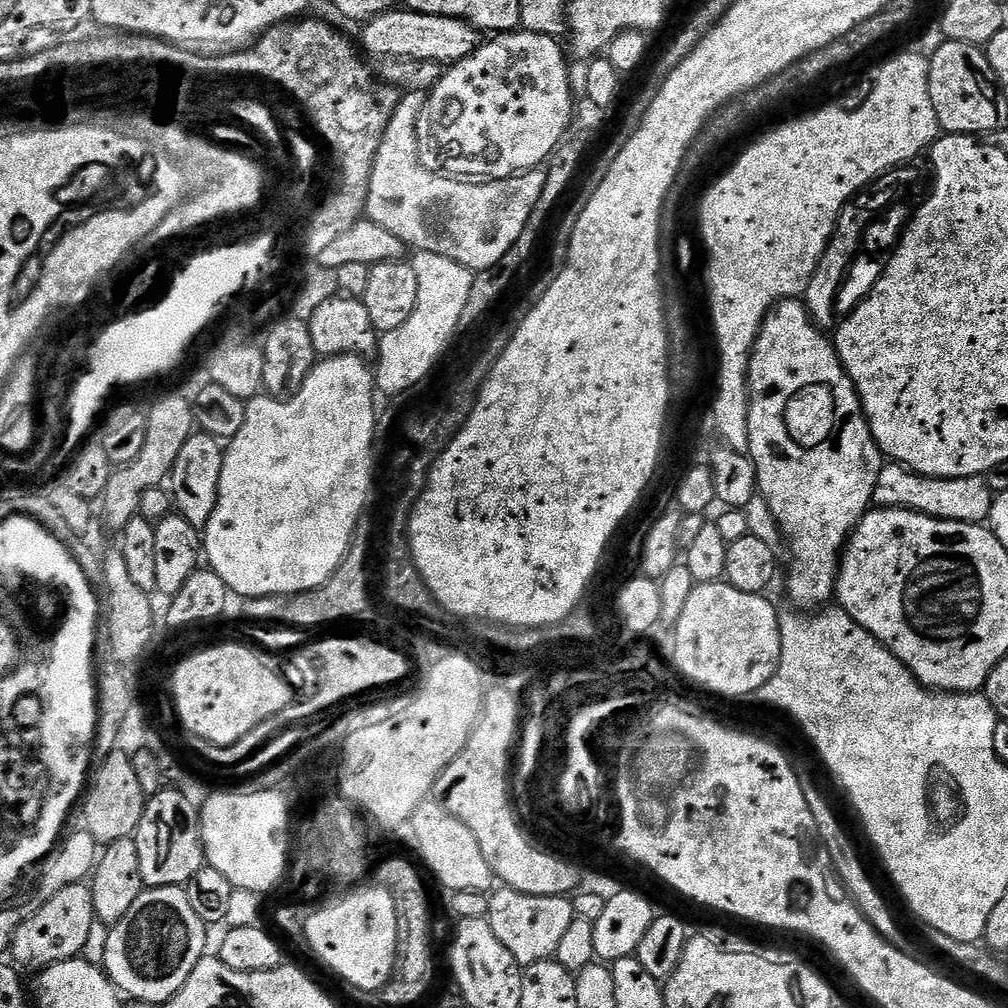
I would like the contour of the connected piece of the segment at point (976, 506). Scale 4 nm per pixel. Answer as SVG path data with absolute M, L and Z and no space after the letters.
M895 462L885 463L878 474L878 482L874 482L872 504L877 508L909 508L939 520L953 520L967 524L984 524L991 517L994 494L990 490L984 476L967 476L966 478L934 478L933 476L920 476L909 468Z

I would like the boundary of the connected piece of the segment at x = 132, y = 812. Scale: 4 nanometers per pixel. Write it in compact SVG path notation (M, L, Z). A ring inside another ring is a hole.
M113 750L101 760L104 761L91 777L82 808L84 804L84 820L88 823L85 824L86 831L96 839L97 845L107 846L127 836L135 837L138 822L142 822L146 797L138 782L138 774L134 774L131 756Z

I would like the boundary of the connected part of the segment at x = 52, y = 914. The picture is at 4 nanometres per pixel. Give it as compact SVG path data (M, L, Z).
M87 883L66 886L66 890L58 890L58 894L39 906L41 908L33 916L32 913L25 915L22 926L18 926L12 935L10 956L21 969L39 970L58 962L77 959L89 937L90 928L97 922L92 890Z

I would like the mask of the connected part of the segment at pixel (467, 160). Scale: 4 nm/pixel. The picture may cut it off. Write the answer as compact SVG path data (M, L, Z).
M527 30L501 32L493 35L489 40L492 40L489 44L488 41L481 43L480 47L475 48L466 58L462 58L457 64L451 65L426 96L426 108L432 111L434 119L441 120L444 123L440 128L440 144L442 147L448 148L450 155L456 156L454 172L460 178L501 180L507 176L516 176L520 172L528 172L532 168L541 167L561 145L565 137L569 135L568 127L572 124L572 76L568 73L569 57L566 55L565 45L563 48L557 37Z

